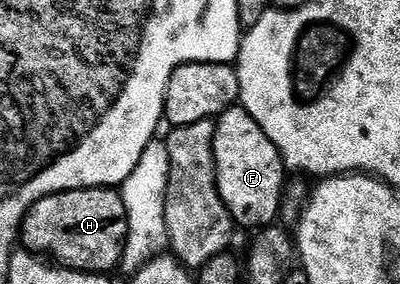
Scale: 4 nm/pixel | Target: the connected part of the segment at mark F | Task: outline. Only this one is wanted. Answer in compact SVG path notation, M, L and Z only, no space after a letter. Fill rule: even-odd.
M241 106L230 107L217 117L214 129L214 173L218 179L220 198L230 212L230 217L234 219L235 225L242 227L243 224L246 228L261 230L279 219L284 199L282 183L285 182L286 176L288 177L288 169L268 134L260 130L256 118L252 118L252 114L248 114Z

